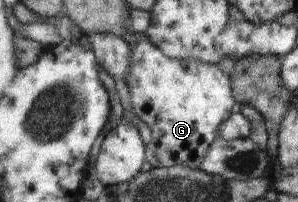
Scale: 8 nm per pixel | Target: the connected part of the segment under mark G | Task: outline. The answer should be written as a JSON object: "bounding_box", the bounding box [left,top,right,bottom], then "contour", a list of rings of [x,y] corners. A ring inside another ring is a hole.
{"bounding_box":[125,41,237,169],"contour":[[[141,41],[131,45],[131,56],[125,82],[130,92],[131,106],[135,116],[149,126],[151,140],[145,145],[146,160],[152,167],[183,165],[199,169],[209,145],[217,138],[220,124],[237,110],[228,73],[217,65],[210,65],[195,59],[177,60],[167,58],[151,42]]]}

